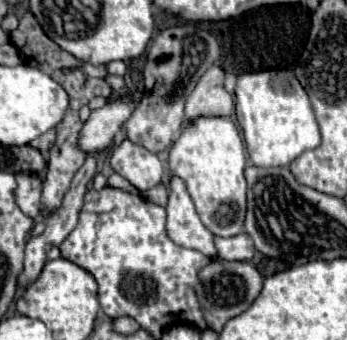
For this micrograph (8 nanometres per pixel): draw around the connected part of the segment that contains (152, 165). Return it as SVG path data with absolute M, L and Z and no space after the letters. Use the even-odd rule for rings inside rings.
M124 140L118 148L114 148L110 156L110 164L114 172L130 180L140 192L146 192L158 186L164 178L164 168L156 154L150 154L146 148Z

